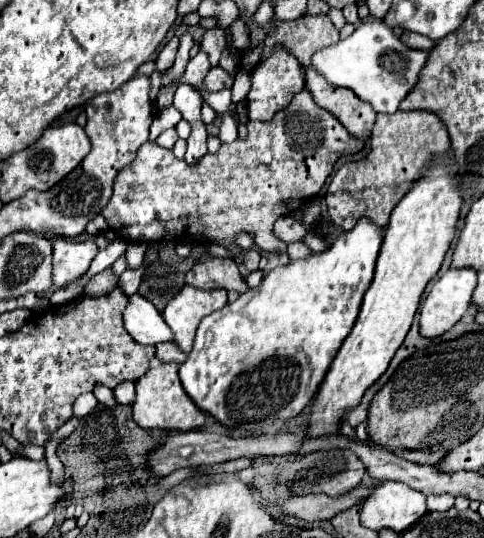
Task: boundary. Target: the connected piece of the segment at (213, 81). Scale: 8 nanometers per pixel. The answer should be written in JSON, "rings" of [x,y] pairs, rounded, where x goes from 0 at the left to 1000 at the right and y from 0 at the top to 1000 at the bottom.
{"rings":[[[440,125],[428,143],[424,143],[424,162],[432,169],[457,169],[457,165],[477,165],[481,162],[481,139],[473,139],[465,128],[457,125]]]}

